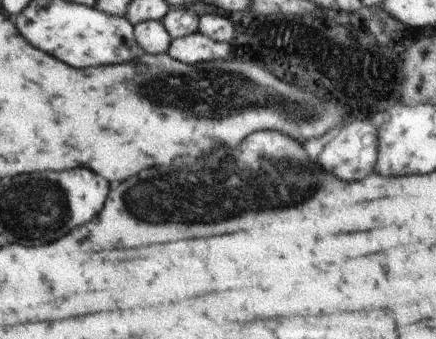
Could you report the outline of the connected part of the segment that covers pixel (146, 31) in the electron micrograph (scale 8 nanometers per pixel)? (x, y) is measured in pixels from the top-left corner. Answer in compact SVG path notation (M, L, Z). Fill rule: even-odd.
M146 21L133 27L136 42L145 52L153 55L168 53L171 36L162 21Z

